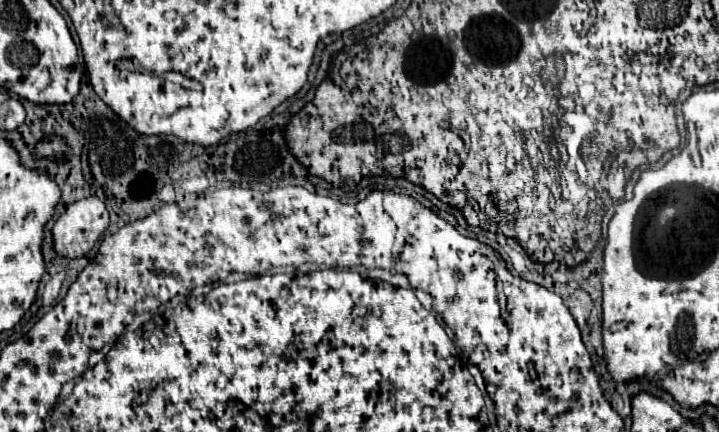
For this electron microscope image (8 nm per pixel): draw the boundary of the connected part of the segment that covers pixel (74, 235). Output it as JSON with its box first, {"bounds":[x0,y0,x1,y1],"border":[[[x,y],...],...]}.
{"bounds":[53,197,109,257],"border":[[[99,197],[71,203],[53,225],[53,247],[63,257],[83,257],[109,227],[109,213]]]}

